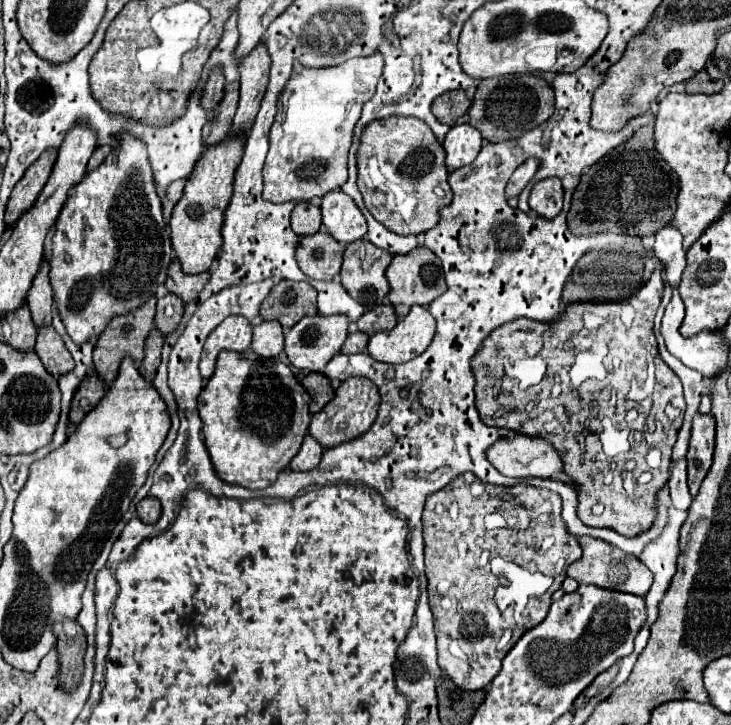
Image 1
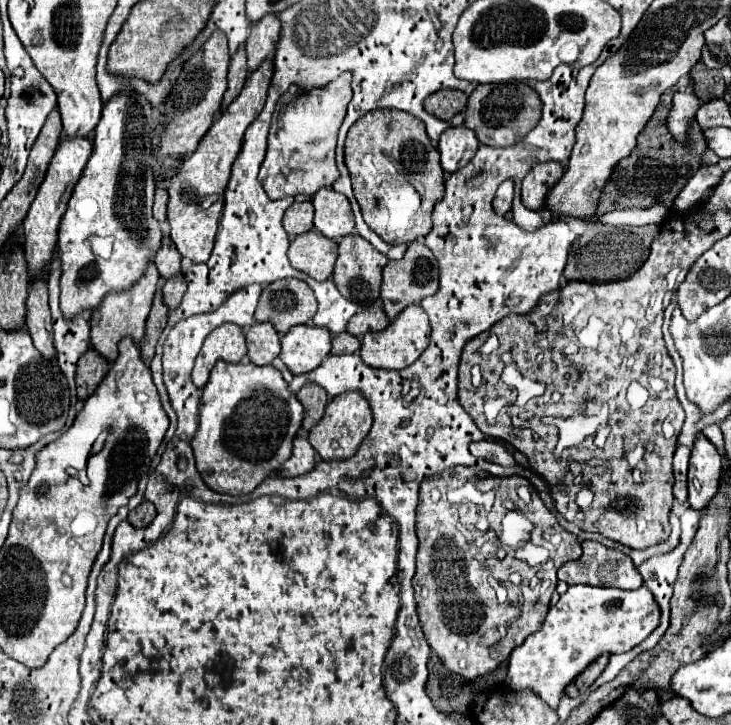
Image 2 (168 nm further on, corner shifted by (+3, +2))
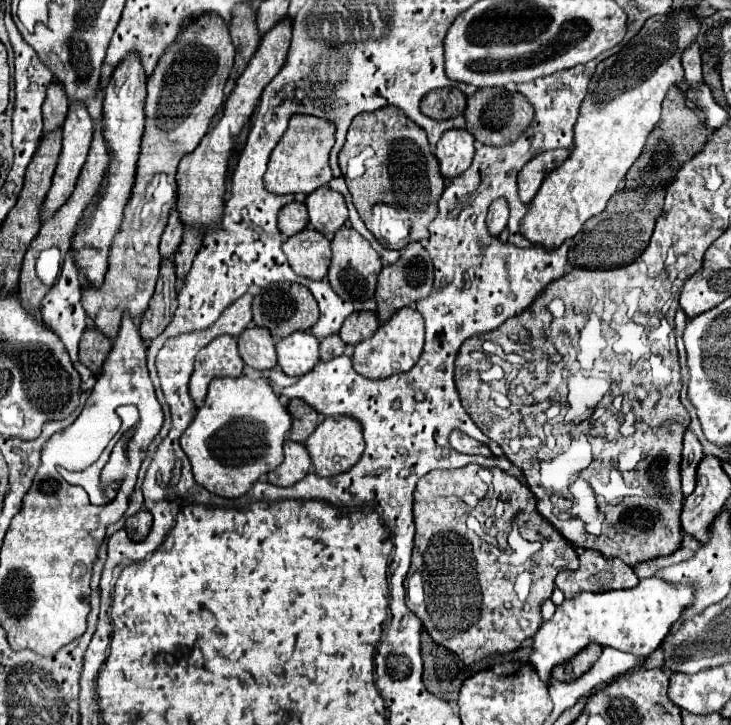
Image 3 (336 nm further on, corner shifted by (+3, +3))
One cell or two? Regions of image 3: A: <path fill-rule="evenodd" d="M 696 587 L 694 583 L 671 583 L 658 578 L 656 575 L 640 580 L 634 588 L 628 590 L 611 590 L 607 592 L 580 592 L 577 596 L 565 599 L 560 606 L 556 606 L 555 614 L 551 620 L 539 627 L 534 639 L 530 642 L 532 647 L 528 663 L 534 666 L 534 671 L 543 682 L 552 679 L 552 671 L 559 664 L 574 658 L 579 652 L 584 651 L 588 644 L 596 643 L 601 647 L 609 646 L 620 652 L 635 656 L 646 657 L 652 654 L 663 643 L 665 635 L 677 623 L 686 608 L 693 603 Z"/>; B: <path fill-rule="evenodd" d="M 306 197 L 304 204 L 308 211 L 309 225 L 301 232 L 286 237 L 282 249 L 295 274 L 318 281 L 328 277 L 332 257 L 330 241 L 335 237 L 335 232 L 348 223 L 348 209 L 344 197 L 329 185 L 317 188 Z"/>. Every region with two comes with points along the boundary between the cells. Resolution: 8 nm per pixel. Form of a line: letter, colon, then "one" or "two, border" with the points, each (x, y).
A: one
B: two, border (309, 225), (323, 233), (330, 240)

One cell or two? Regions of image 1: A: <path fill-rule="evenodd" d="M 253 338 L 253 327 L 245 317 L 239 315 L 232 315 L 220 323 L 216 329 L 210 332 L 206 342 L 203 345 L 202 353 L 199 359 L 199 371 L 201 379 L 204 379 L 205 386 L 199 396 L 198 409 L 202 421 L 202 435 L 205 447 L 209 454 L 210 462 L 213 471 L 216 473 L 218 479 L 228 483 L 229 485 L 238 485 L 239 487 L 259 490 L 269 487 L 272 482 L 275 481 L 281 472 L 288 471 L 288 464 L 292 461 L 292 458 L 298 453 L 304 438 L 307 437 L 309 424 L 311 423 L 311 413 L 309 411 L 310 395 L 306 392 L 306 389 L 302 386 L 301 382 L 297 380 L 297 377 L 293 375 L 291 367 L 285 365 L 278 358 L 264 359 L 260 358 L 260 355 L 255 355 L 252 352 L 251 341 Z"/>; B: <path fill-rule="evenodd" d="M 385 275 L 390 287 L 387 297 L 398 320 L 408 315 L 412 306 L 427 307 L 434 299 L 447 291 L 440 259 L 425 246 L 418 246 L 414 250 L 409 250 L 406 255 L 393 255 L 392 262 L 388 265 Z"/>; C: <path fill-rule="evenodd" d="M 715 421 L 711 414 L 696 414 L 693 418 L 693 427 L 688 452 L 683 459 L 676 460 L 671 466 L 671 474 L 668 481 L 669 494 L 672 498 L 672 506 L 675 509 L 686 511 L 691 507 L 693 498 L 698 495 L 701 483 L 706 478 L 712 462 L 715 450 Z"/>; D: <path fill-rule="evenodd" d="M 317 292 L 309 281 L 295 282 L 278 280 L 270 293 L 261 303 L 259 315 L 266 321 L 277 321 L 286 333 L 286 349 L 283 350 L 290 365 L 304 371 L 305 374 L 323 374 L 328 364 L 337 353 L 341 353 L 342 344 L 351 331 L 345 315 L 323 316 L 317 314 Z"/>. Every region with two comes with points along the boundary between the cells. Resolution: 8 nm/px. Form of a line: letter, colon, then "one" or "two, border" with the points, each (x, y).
A: two, border (249, 349), (241, 352), (223, 350), (216, 357), (213, 373), (206, 381)
B: one
C: two, border (685, 458), (686, 484), (689, 493), (693, 497)
D: two, border (317, 314), (302, 317), (290, 329)

